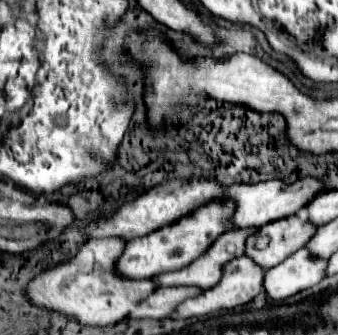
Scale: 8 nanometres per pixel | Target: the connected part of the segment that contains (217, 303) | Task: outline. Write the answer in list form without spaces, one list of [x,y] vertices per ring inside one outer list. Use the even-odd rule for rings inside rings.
[[[237,257],[237,259],[233,259],[231,263],[225,265],[223,279],[221,279],[215,287],[203,291],[199,297],[193,297],[193,299],[183,301],[171,317],[173,317],[173,319],[203,317],[203,315],[215,313],[215,311],[219,311],[219,309],[233,309],[233,307],[245,305],[245,303],[249,303],[257,293],[261,293],[261,277],[263,277],[263,275],[265,275],[265,269],[261,269],[261,265],[253,265],[253,261],[249,261],[249,257]]]

